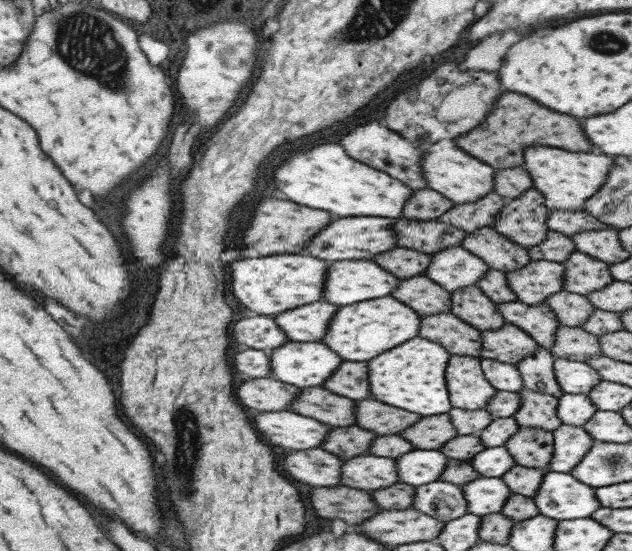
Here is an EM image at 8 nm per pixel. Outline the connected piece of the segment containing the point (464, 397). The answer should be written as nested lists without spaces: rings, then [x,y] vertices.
[[[450,355],[444,379],[451,407],[482,409],[495,394],[495,387],[484,377],[479,358]]]

